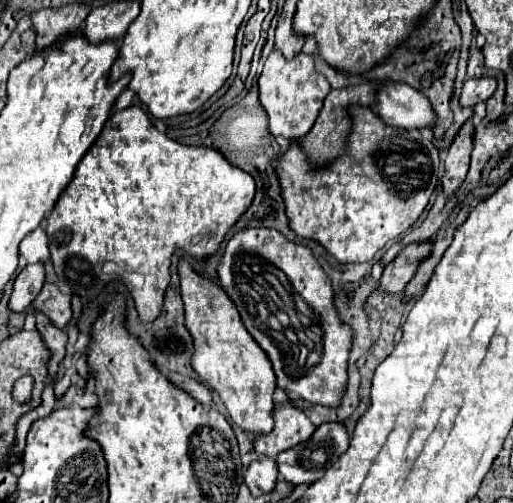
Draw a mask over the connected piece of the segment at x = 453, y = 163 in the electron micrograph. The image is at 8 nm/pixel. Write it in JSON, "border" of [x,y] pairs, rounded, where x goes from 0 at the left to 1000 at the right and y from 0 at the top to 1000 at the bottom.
{"border":[[[914,237],[887,268],[867,312],[867,348],[860,356],[860,372],[867,384],[887,384],[906,360],[918,296],[922,296],[922,245]]]}

